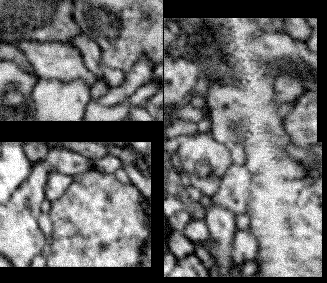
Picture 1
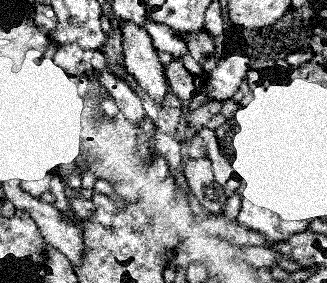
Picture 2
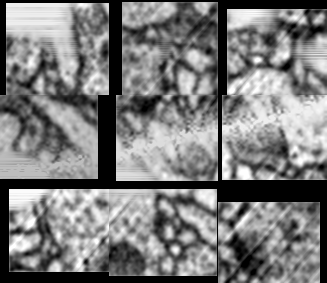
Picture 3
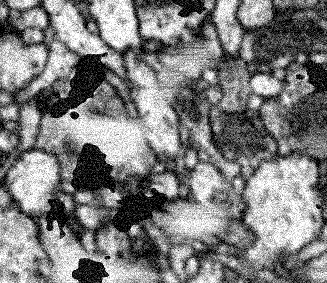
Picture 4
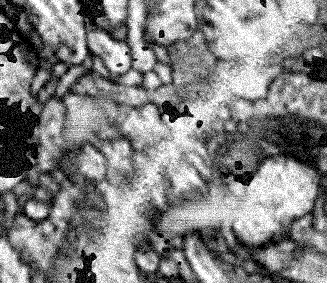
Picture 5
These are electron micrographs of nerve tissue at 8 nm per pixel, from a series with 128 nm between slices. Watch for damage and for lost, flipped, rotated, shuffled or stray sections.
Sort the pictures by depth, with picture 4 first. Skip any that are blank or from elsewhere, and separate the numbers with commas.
4, 2, 5, 3, 1

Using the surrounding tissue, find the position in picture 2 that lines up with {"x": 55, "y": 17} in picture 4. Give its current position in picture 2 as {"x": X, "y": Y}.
{"x": 66, "y": 3}

